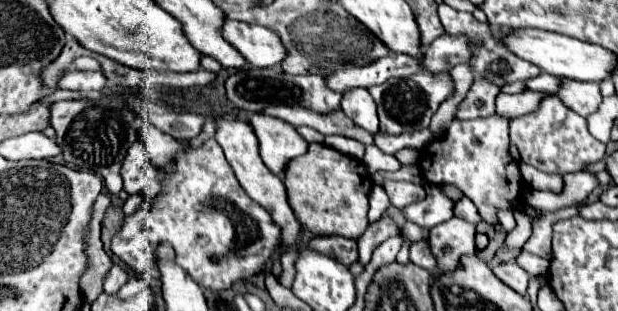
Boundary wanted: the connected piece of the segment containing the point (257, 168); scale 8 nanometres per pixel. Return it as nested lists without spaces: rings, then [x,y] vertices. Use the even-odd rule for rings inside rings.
[[[224,113],[216,119],[216,125],[218,125],[218,131],[216,131],[216,141],[220,143],[220,147],[224,149],[224,155],[228,159],[228,163],[232,165],[242,189],[248,193],[250,199],[254,199],[258,205],[262,205],[270,215],[272,219],[276,221],[276,225],[280,227],[280,243],[278,247],[274,249],[274,257],[272,257],[272,263],[274,263],[274,275],[278,275],[280,271],[280,259],[278,255],[286,253],[286,251],[292,251],[294,249],[294,243],[298,239],[298,235],[302,233],[302,225],[296,217],[296,213],[292,211],[288,199],[286,199],[286,189],[284,189],[284,183],[280,177],[276,177],[260,159],[258,155],[258,139],[252,131],[252,127],[248,123],[244,123],[242,119],[238,119],[236,115],[230,115],[230,113]]]

